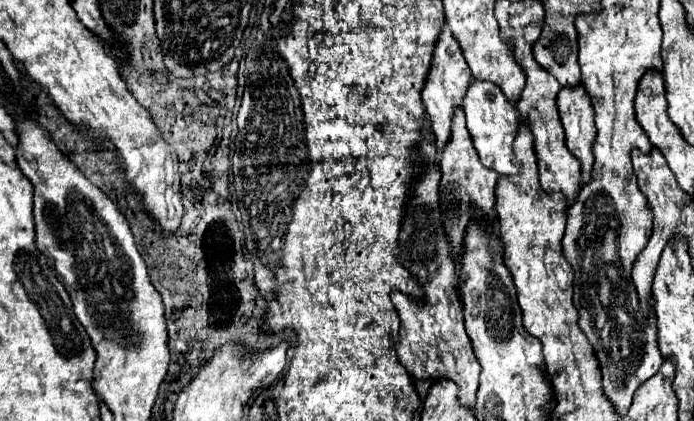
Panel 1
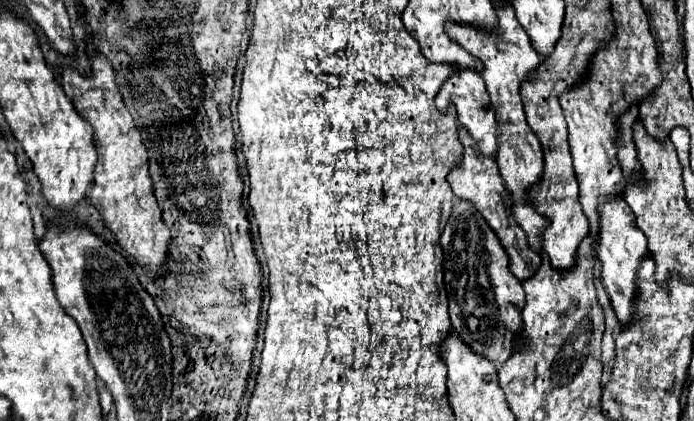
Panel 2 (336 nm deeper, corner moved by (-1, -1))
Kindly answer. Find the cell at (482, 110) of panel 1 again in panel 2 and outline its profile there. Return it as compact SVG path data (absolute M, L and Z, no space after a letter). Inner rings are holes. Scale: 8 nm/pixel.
M473 69L459 71L459 75L453 75L445 83L443 91L439 91L435 98L435 106L439 111L446 112L449 104L457 109L459 123L471 133L471 137L477 143L477 147L481 149L481 153L487 155L487 157L495 157L495 153L499 149L499 125L497 125L497 119L495 119L495 109L489 103L487 89L483 87L483 79L479 79L477 71L473 71Z

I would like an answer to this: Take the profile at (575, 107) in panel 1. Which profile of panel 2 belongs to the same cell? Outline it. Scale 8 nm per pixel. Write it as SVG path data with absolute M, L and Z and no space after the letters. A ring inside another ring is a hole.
M613 195L607 201L597 205L599 215L599 245L597 255L603 263L603 285L607 289L607 295L611 299L611 305L615 309L615 315L619 319L619 325L623 325L623 319L631 315L631 291L635 291L635 267L639 265L639 259L647 253L647 237L639 227L635 225L635 215L627 207L623 195Z

